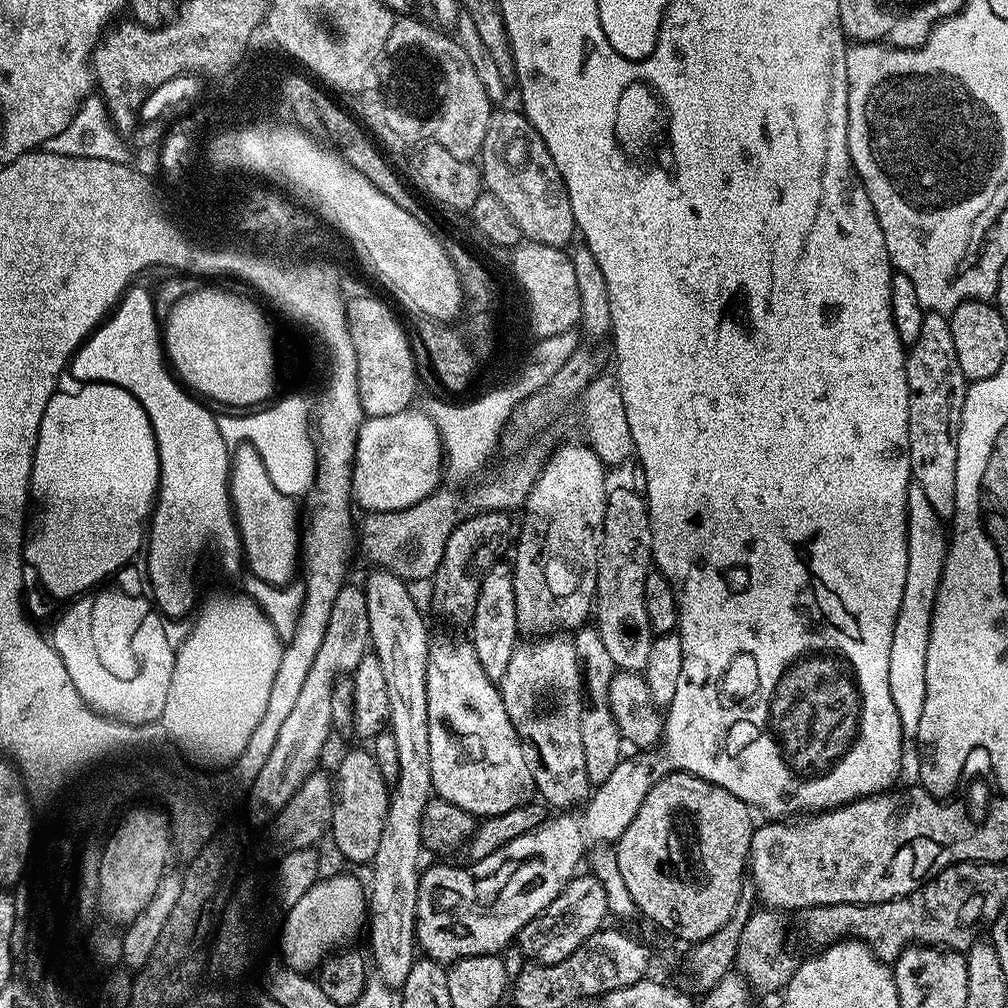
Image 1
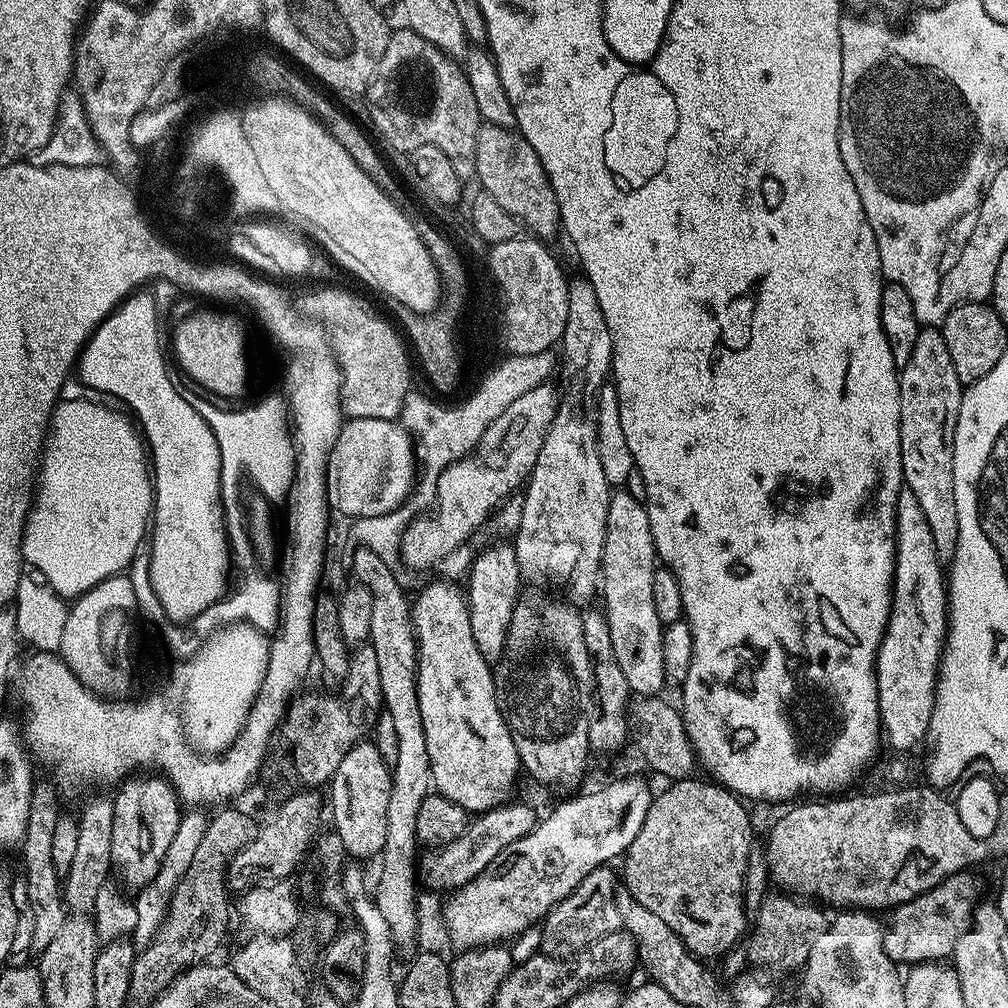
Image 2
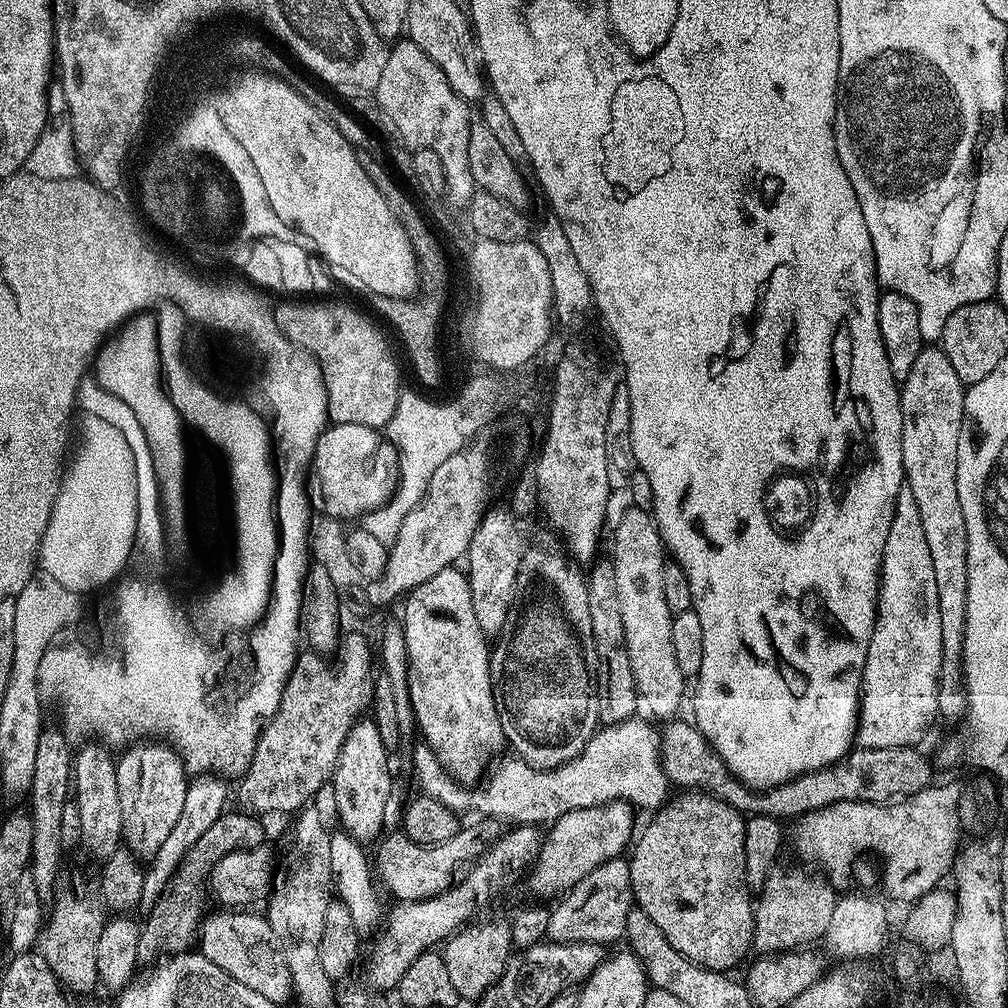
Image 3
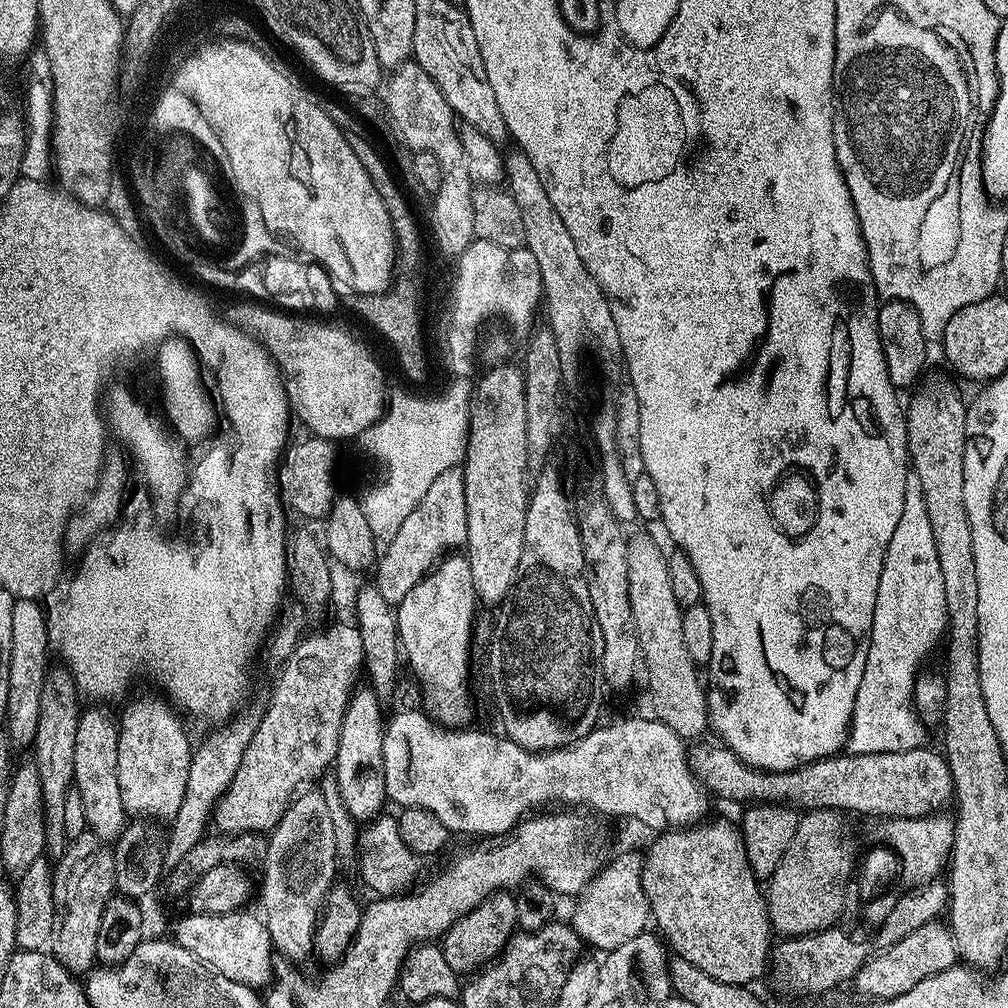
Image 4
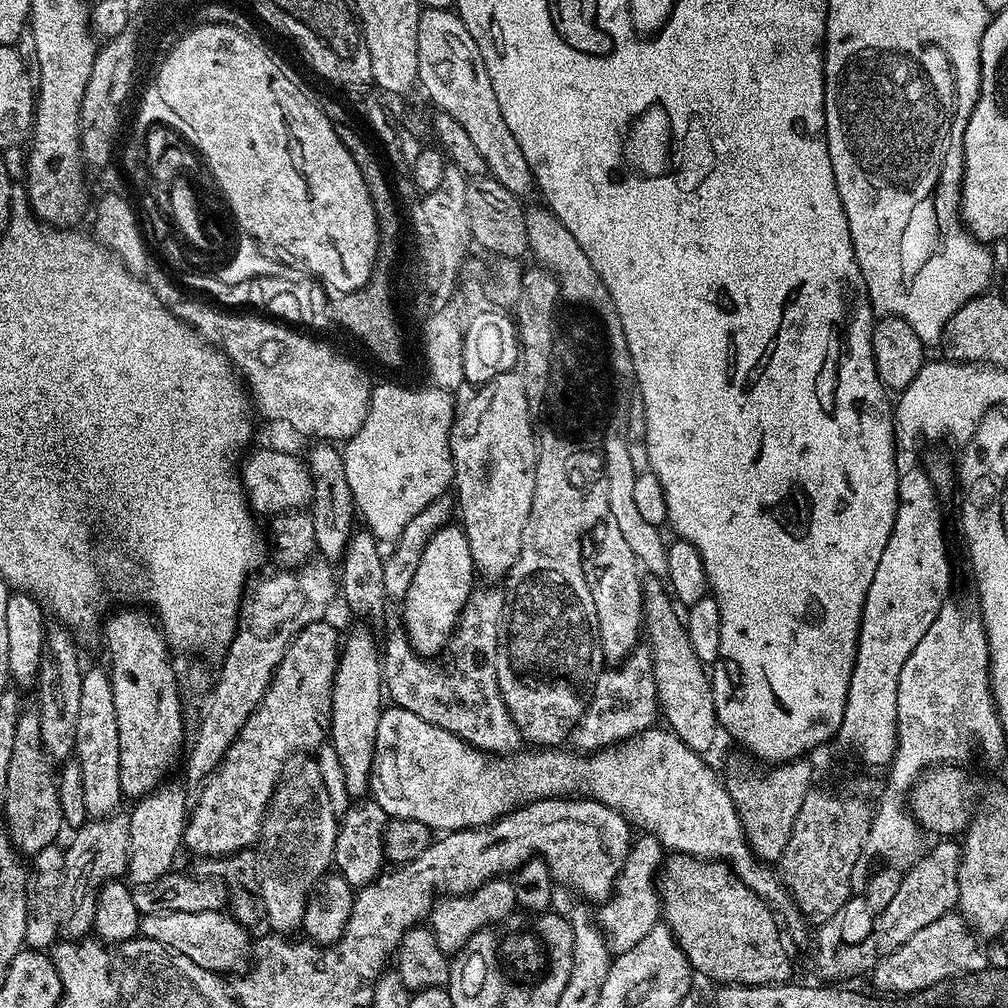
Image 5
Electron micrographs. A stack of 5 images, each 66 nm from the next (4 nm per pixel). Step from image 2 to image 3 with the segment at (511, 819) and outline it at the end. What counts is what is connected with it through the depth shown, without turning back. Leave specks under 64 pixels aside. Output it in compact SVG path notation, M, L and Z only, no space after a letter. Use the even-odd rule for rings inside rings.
M476 818L473 821L473 824L465 823L460 826L452 838L434 845L418 845L403 831L389 831L375 845L376 856L374 852L374 872L382 888L384 883L383 891L393 892L397 901L407 902L432 898L454 888L464 873L476 861L481 860L502 835L502 824L499 820Z

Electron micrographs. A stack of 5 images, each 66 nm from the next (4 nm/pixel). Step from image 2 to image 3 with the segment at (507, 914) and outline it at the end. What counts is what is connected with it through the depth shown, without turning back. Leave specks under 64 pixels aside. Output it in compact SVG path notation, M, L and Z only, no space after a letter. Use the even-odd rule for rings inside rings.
M611 800L587 809L570 810L559 816L551 825L549 836L547 833L540 845L540 855L534 867L527 873L529 890L536 896L559 897L582 878L586 878L586 874L602 868L608 860L617 859L623 853L620 851L624 847L627 849L634 840L632 812L633 805L627 800Z

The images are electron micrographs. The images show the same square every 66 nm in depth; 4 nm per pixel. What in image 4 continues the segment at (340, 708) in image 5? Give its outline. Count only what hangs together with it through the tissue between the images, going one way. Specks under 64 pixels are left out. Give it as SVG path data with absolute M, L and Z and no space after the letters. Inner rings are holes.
M357 687L348 700L348 709L342 718L342 728L338 734L338 754L334 765L334 771L338 778L338 794L342 794L342 802L346 804L346 810L350 810L353 820L357 822L375 820L377 816L381 815L383 808L380 807L386 804L384 767L382 766L382 742L384 741L386 716L380 713L380 708L382 708L382 702L377 699L371 687Z

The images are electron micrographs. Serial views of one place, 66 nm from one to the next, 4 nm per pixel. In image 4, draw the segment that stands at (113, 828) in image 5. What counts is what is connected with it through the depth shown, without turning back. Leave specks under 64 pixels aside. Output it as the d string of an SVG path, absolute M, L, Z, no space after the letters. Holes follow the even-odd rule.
M87 830L78 838L68 840L64 853L55 861L52 873L54 926L50 951L56 961L73 974L87 973L97 963L98 926L106 902L116 892L115 869L116 853L109 841L99 840Z

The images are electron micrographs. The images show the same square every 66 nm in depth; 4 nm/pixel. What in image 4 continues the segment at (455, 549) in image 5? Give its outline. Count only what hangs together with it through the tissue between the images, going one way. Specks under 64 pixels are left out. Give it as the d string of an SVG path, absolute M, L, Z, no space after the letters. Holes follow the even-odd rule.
M458 554L445 555L435 563L394 608L403 659L412 667L424 691L423 711L440 726L464 726L472 716L472 704L468 701L468 655L472 652L472 619L476 616L478 601L467 555L454 555Z

